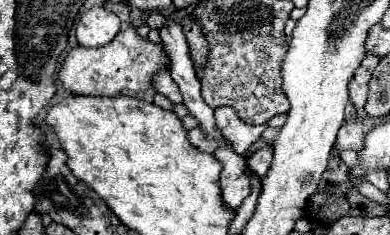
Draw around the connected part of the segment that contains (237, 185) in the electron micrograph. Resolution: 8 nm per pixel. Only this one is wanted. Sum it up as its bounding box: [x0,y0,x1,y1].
[215,146,253,210]

